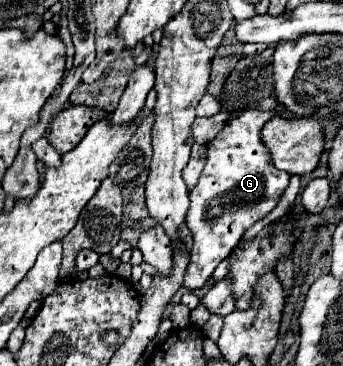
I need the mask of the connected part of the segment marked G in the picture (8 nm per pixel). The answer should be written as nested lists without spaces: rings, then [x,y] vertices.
[[[256,108],[246,110],[238,118],[226,122],[208,142],[206,166],[190,194],[186,216],[188,228],[194,236],[190,264],[184,274],[186,290],[198,290],[206,284],[214,268],[230,256],[244,232],[276,208],[288,186],[290,174],[274,168],[268,150],[260,140],[260,130],[272,116],[274,112],[262,112]]]

